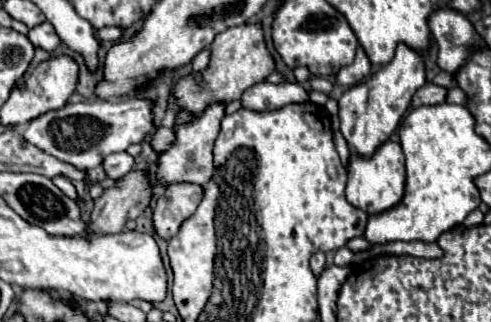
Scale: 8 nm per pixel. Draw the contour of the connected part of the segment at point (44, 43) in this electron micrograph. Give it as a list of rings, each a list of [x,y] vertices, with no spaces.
[[[48,21],[40,23],[38,27],[32,27],[26,37],[30,39],[30,43],[32,43],[34,47],[40,47],[40,49],[44,49],[44,51],[54,51],[54,49],[60,45],[58,35],[56,35],[54,27],[52,27]]]

